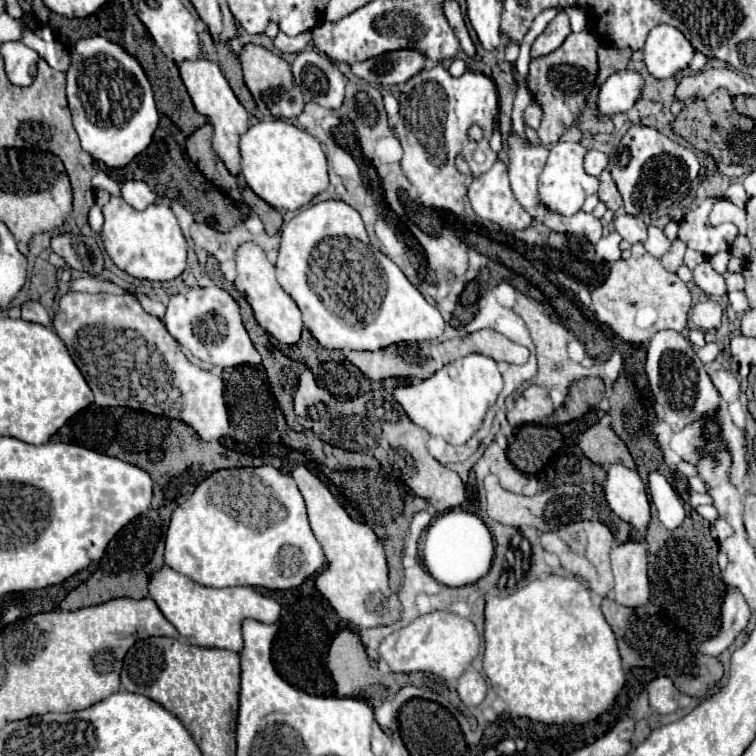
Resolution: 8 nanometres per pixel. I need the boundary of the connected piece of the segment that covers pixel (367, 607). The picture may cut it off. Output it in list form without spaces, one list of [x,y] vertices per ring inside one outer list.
[[[296,466],[292,470],[292,478],[304,496],[312,532],[328,560],[328,566],[316,578],[316,588],[320,594],[332,604],[342,620],[352,622],[356,628],[394,624],[400,618],[400,604],[388,586],[386,555],[374,530],[368,524],[352,520],[340,502],[332,496],[328,486],[306,466]]]

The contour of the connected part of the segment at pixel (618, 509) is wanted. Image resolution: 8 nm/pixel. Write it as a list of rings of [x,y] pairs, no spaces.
[[[610,464],[602,486],[612,512],[644,534],[650,522],[650,502],[638,472],[624,464]]]

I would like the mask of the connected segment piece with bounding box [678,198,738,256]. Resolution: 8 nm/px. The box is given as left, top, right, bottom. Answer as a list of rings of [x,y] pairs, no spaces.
[[[704,198],[700,206],[688,210],[680,220],[678,238],[688,244],[688,248],[698,250],[700,254],[714,256],[720,250],[730,250],[734,238],[738,236],[738,228],[730,222],[710,226],[708,216],[712,210],[712,198]]]

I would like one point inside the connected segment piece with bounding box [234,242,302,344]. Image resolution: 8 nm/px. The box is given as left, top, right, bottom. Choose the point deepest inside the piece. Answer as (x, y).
(275, 311)

